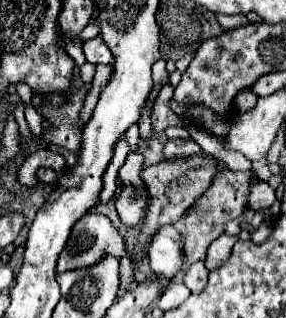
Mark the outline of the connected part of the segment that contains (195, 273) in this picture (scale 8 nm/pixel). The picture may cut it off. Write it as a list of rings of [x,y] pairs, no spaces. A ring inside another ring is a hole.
[[[194,262],[194,264],[190,266],[190,270],[184,274],[184,284],[186,284],[194,294],[202,292],[204,286],[206,286],[206,282],[208,282],[208,270],[204,268],[204,262]]]

